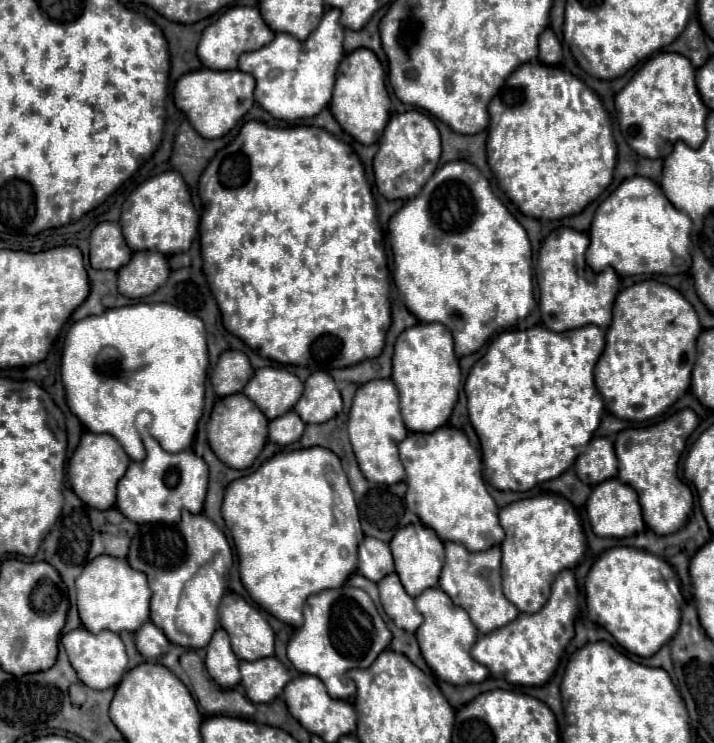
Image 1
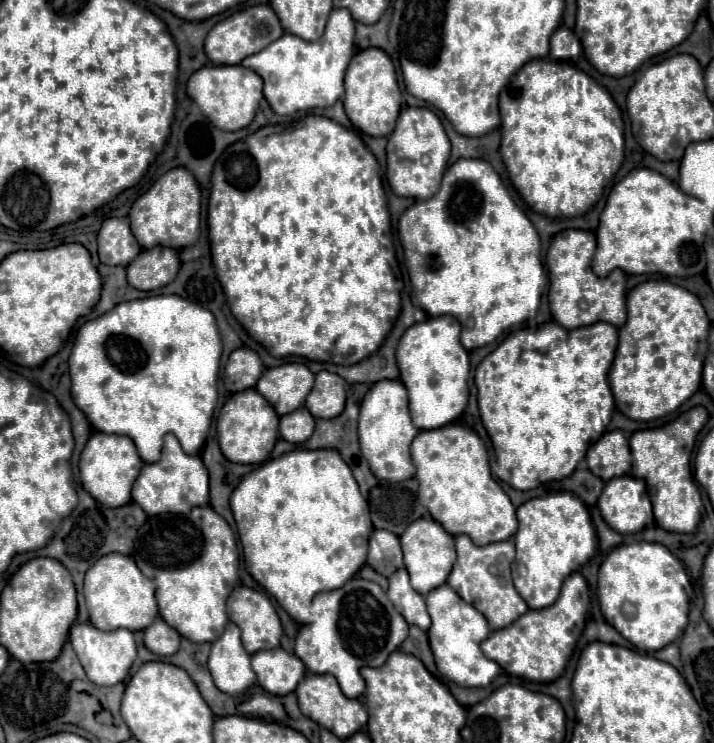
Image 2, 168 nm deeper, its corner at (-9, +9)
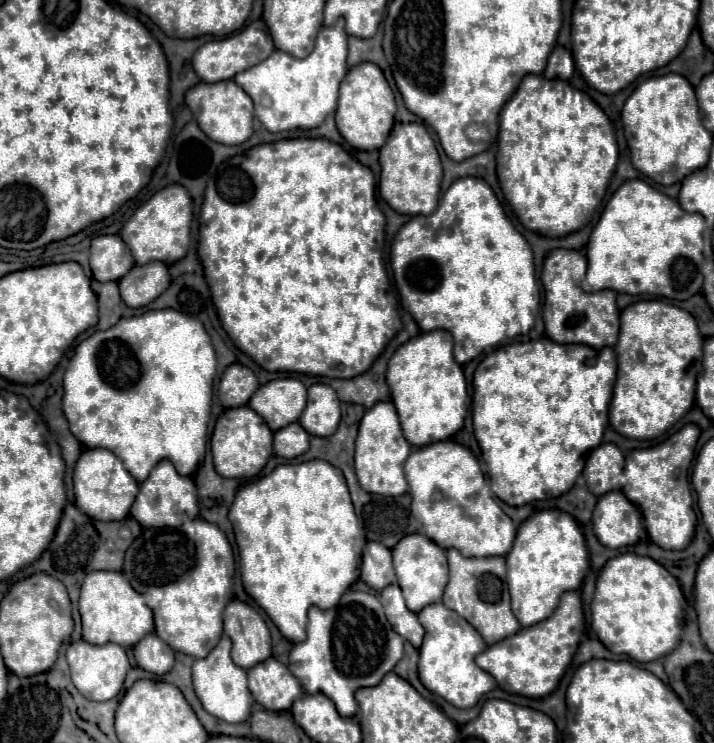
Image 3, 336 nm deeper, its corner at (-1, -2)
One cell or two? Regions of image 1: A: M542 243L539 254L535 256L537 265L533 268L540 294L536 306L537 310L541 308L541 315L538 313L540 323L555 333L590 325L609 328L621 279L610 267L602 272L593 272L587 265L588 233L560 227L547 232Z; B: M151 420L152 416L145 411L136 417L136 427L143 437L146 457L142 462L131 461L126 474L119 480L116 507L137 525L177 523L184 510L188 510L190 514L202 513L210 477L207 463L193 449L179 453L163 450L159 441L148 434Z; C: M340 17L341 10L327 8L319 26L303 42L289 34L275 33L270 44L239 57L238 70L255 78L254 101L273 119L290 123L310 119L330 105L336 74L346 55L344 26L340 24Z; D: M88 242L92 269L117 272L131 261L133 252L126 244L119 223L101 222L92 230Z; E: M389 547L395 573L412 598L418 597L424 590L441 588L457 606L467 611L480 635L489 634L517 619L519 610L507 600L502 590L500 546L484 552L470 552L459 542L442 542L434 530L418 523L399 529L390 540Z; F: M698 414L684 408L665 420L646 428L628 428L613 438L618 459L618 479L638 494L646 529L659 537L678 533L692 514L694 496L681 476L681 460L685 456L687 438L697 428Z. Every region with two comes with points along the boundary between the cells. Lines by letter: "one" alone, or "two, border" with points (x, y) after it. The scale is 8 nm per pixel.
A: one
B: one
C: one
D: one
E: two, border (444, 542), (445, 557), (437, 581), (438, 586)
F: one

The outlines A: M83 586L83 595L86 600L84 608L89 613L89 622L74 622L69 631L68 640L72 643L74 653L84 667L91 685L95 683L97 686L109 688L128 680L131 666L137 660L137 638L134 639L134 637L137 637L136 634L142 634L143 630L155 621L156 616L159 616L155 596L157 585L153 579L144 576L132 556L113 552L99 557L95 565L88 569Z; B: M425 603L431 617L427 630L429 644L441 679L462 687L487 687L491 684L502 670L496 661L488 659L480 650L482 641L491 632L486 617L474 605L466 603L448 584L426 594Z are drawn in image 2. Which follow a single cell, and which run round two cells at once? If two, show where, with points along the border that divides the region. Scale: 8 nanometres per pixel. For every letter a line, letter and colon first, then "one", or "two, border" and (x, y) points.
A: two, border (89, 622), (102, 630), (123, 627), (136, 633)
B: one

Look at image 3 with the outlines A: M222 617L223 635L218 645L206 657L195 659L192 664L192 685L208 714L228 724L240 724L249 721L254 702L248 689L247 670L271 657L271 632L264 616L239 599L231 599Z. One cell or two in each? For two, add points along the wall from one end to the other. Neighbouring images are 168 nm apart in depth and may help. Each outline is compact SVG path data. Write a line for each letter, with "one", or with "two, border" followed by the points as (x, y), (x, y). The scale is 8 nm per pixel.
A: two, border (223, 633), (228, 636), (231, 642), (230, 657), (246, 670)

